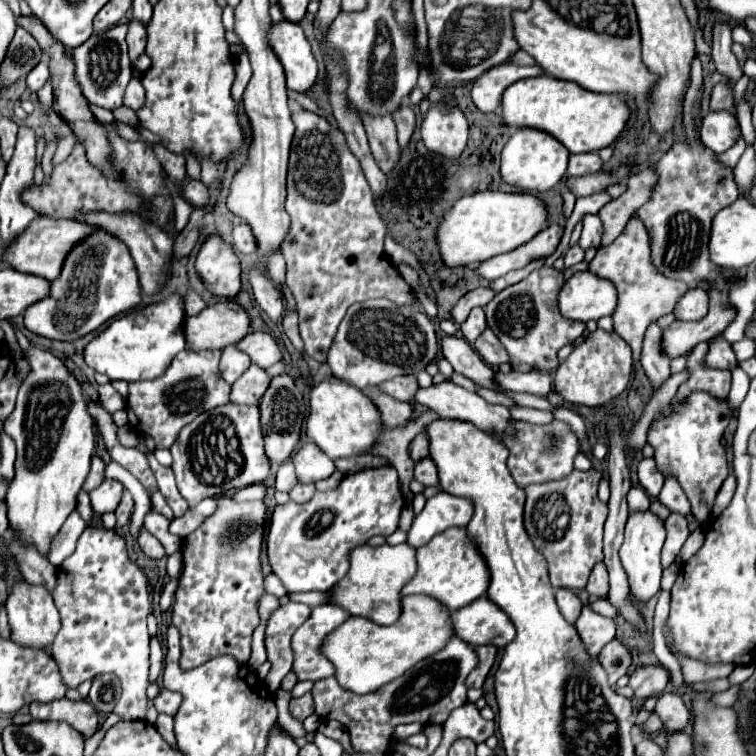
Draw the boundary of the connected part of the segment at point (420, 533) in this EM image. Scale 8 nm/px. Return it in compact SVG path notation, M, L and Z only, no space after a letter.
M438 491L432 499L426 501L426 507L416 515L412 529L408 531L408 543L420 547L428 543L434 535L450 529L468 525L474 515L472 501L466 497L454 497L446 491Z

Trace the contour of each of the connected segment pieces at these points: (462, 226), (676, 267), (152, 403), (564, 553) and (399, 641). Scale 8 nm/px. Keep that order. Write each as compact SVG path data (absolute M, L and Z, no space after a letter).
M482 191L466 195L448 211L440 223L438 241L446 265L476 265L496 255L508 253L538 235L548 221L548 207L532 193Z
M692 69L692 83L684 97L684 141L674 141L668 153L654 165L658 181L652 187L650 199L632 215L640 219L650 235L652 265L664 277L684 281L690 289L698 289L702 283L718 281L724 273L720 265L710 261L708 241L712 219L718 211L730 207L738 197L740 189L734 181L734 169L720 163L718 155L708 149L696 135L698 101L702 87L702 69Z
M186 349L184 353L178 353L168 367L168 373L164 377L158 377L156 381L138 381L130 383L128 391L128 421L130 427L136 433L150 435L156 441L158 449L168 449L180 429L192 421L198 413L204 413L208 409L214 409L216 405L224 405L230 399L230 385L220 377L220 351L190 351Z
M596 469L590 471L574 471L566 479L542 483L542 485L528 485L526 491L526 505L524 505L524 527L528 537L532 539L534 547L544 555L548 563L548 577L554 589L584 589L588 577L596 563L604 561L602 553L602 535L604 523L608 517L608 505L598 499L598 481L602 473Z
M406 595L402 597L402 615L394 625L384 627L364 617L350 617L350 621L326 637L324 655L334 663L336 679L344 689L366 695L402 677L424 657L442 651L452 635L450 611L440 601L434 601L434 597L428 595Z

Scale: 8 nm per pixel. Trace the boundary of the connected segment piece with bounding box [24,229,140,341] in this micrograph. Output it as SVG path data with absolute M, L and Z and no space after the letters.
M100 229L88 241L72 249L64 263L64 273L52 281L46 301L30 305L24 313L24 327L54 341L76 341L96 331L108 319L134 309L140 303L138 271L128 247L108 231Z

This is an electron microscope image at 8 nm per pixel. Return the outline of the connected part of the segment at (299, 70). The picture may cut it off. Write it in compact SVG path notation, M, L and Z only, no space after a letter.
M290 21L272 23L266 37L268 45L284 67L286 87L298 93L306 91L318 75L318 65L310 53L310 43L302 27Z

